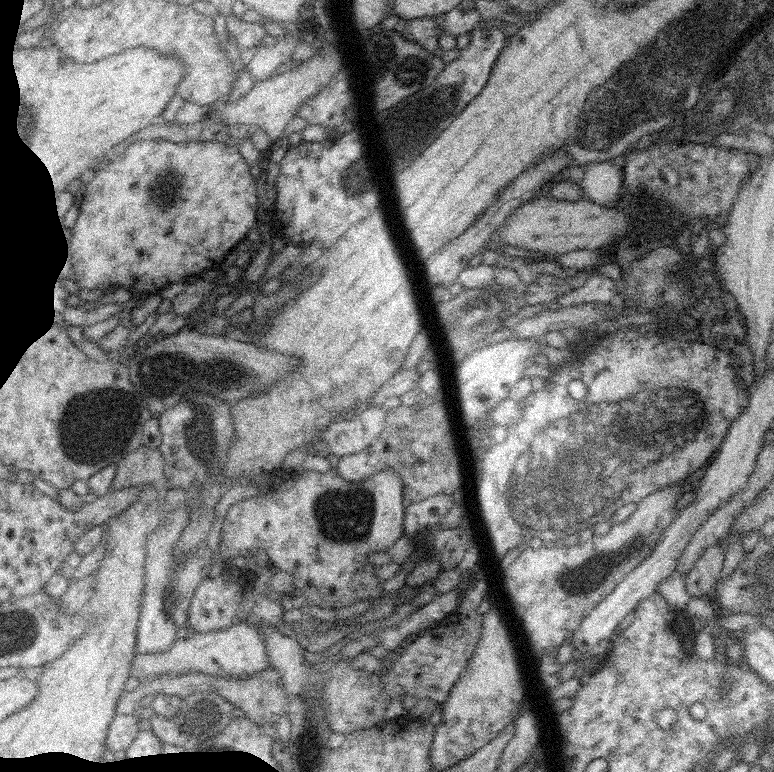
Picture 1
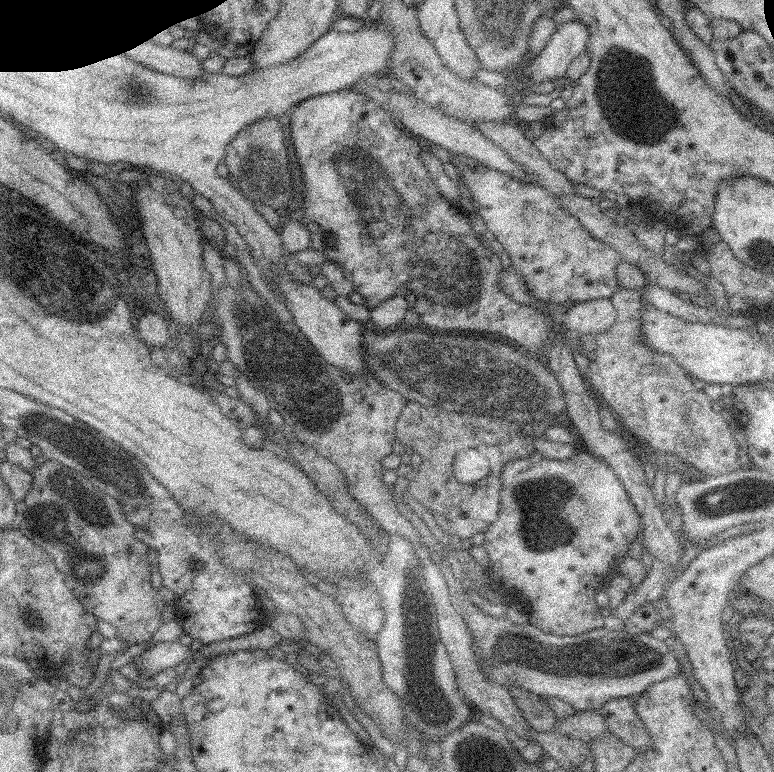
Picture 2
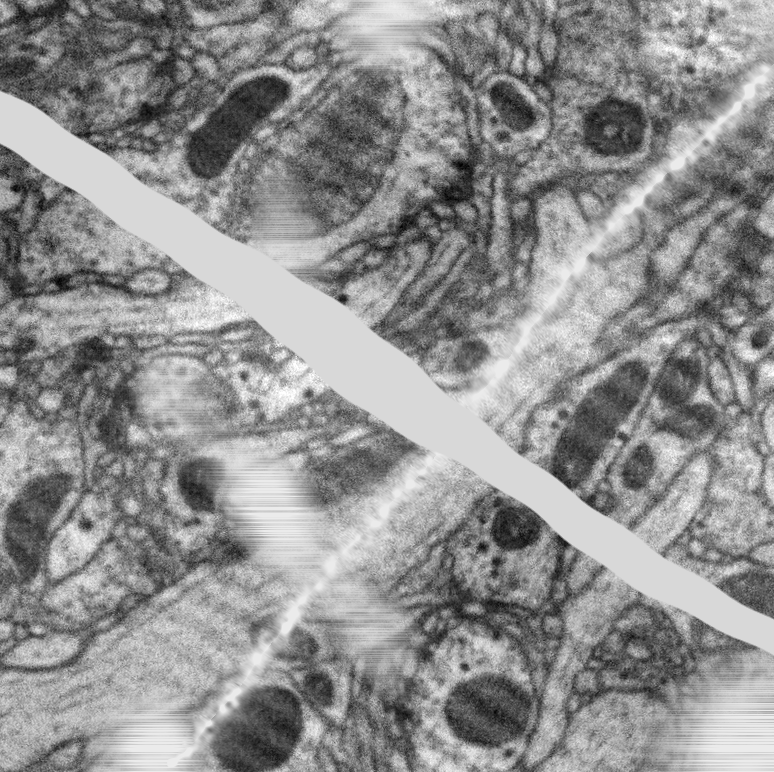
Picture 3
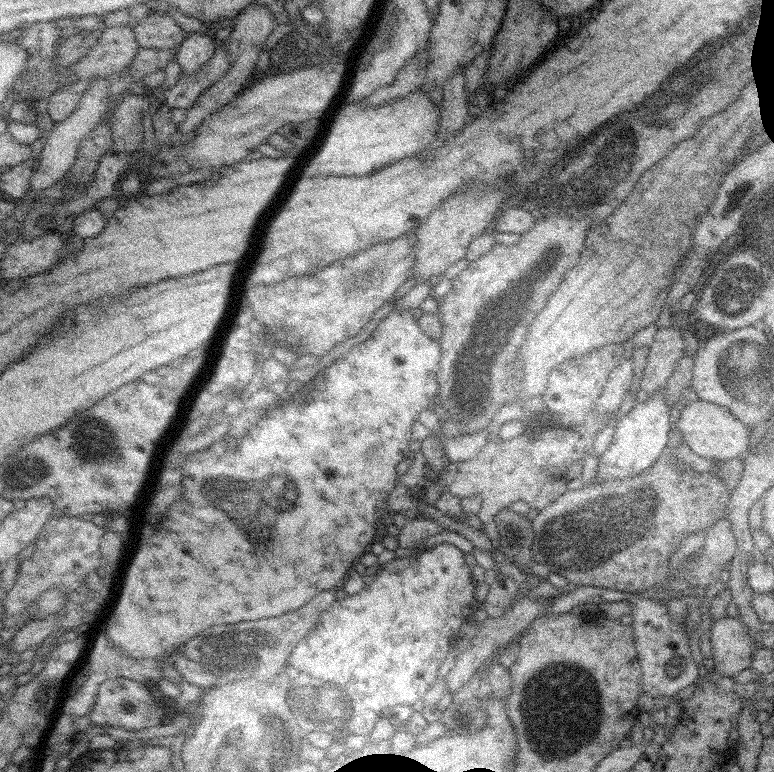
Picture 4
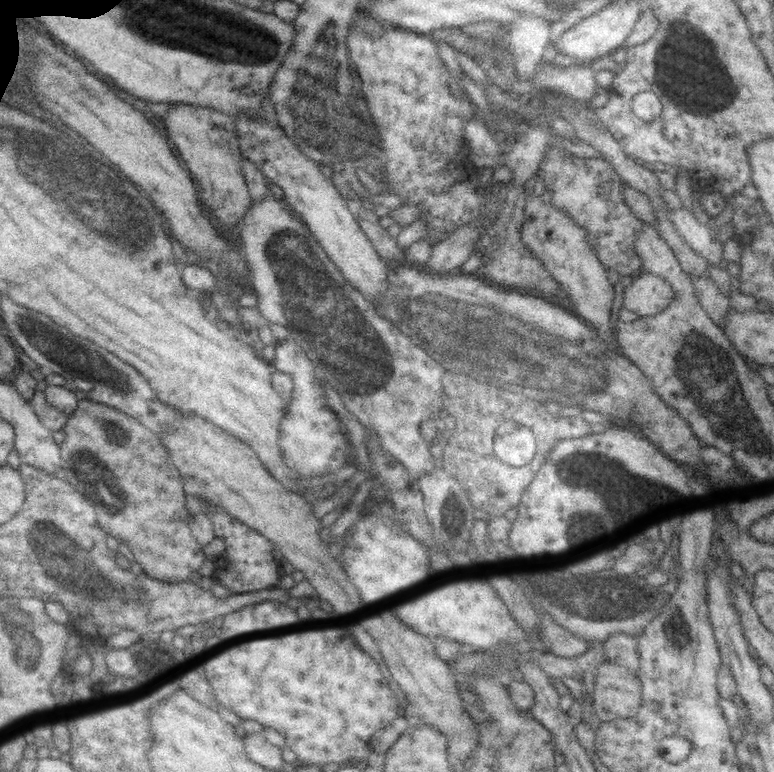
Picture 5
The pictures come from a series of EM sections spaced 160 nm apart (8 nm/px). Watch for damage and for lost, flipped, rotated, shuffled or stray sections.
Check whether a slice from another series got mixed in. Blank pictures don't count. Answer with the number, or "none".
none

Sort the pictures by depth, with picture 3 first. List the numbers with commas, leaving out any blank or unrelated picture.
3, 1, 2, 5, 4

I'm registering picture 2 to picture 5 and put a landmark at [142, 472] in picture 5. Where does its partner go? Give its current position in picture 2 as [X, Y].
[109, 535]

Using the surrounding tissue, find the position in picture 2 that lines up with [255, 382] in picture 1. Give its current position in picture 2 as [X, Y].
[419, 621]

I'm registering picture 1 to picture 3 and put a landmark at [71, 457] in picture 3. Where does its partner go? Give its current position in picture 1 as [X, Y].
[353, 646]

